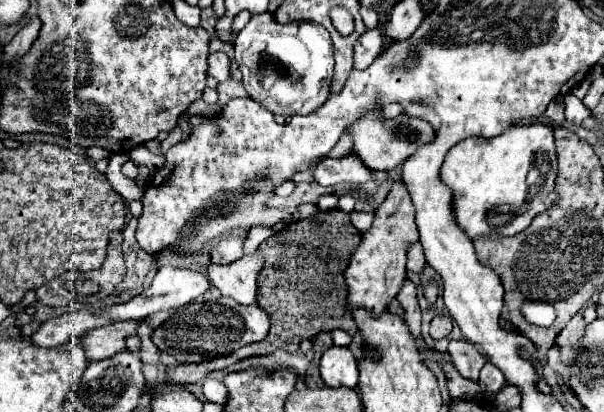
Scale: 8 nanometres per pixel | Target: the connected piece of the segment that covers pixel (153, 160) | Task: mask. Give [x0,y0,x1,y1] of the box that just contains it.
[129,145,165,169]

